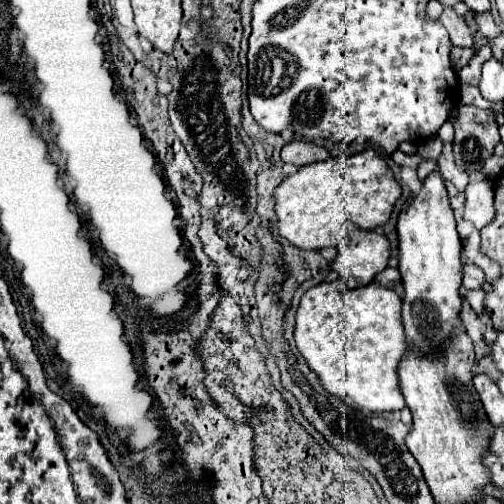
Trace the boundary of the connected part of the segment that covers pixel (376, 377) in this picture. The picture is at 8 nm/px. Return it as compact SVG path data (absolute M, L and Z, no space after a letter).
M339 280L321 282L301 296L293 338L325 392L351 400L357 408L373 414L395 412L405 406L395 370L407 344L401 324L401 298L393 290L377 282L355 290L347 290Z

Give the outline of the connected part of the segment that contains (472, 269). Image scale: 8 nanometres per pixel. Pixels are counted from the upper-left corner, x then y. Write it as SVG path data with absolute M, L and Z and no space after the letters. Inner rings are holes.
M463 264L463 286L465 288L481 288L485 276L483 270L475 264Z

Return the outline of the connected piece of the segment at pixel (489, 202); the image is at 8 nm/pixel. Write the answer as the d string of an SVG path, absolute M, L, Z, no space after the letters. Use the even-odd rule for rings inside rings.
M473 180L465 188L465 212L463 218L473 222L477 230L487 226L493 218L493 182Z

